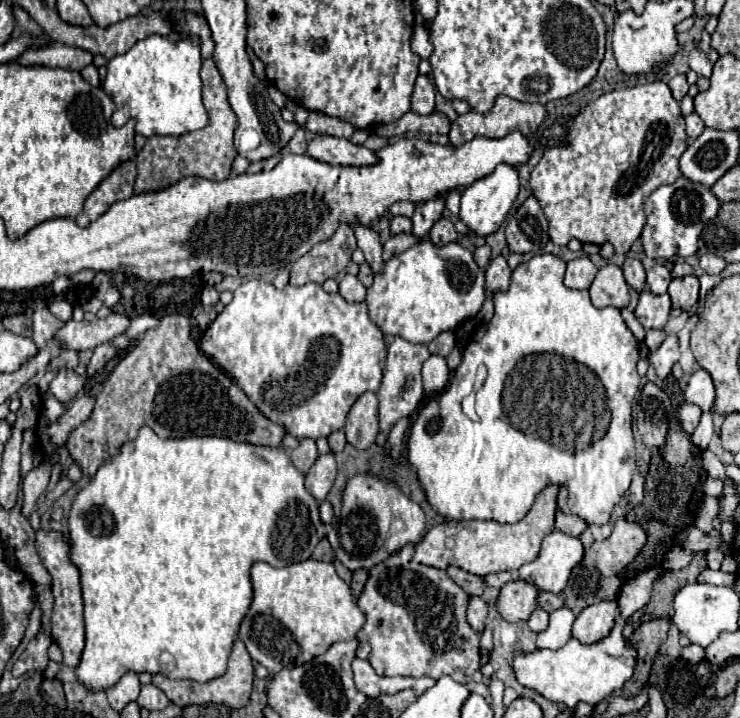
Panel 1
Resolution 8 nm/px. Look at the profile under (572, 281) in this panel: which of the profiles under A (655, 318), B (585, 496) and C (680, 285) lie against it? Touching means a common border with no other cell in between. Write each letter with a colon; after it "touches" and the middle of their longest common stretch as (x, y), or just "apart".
A: apart
B: touches (568, 286)
C: apart

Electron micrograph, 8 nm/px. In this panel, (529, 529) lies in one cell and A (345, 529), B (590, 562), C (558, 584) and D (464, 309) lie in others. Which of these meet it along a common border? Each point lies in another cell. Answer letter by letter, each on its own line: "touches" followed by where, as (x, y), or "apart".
A: touches (422, 537)
B: apart
C: touches (538, 552)
D: apart

